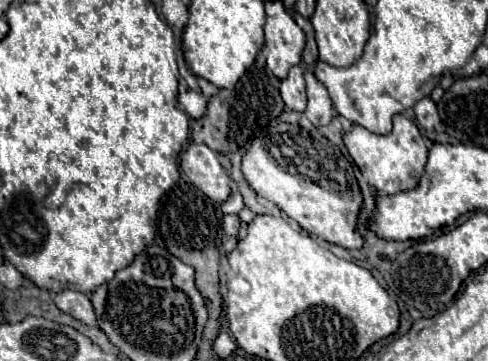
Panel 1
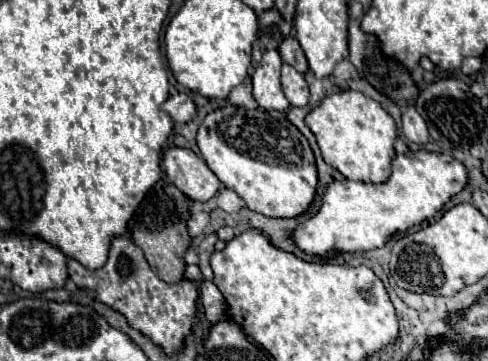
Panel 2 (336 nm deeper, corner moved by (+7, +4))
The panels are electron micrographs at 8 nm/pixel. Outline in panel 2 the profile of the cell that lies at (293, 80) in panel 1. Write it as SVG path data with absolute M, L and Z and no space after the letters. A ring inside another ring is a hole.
M290 64L282 66L282 88L290 102L290 106L306 106L310 100L308 84L300 72L296 72Z

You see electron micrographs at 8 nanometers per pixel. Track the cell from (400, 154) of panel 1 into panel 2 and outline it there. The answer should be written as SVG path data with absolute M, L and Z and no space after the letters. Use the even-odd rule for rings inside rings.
M354 90L328 94L314 110L308 112L306 124L318 140L324 162L348 180L382 184L392 174L392 160L396 156L396 122L372 98Z

